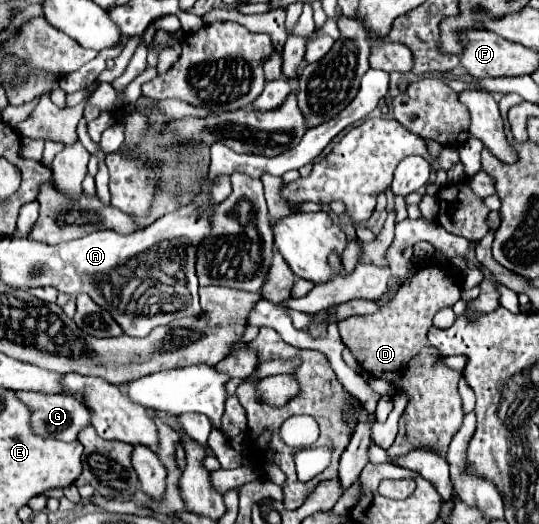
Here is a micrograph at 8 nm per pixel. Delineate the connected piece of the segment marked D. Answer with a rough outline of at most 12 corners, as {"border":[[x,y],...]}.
{"border":[[423,268],[339,322],[359,366],[409,396],[391,454],[441,454],[463,420],[459,372],[427,340],[461,298]]}

